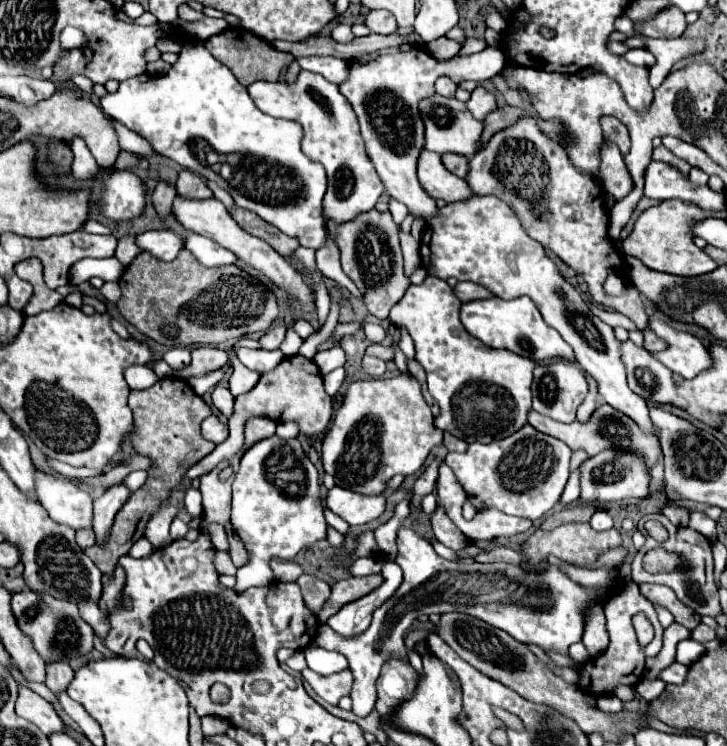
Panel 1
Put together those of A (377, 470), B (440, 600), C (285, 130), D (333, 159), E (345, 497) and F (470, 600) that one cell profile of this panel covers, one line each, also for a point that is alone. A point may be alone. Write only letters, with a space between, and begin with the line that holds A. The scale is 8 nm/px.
A
B F
C
D
E

